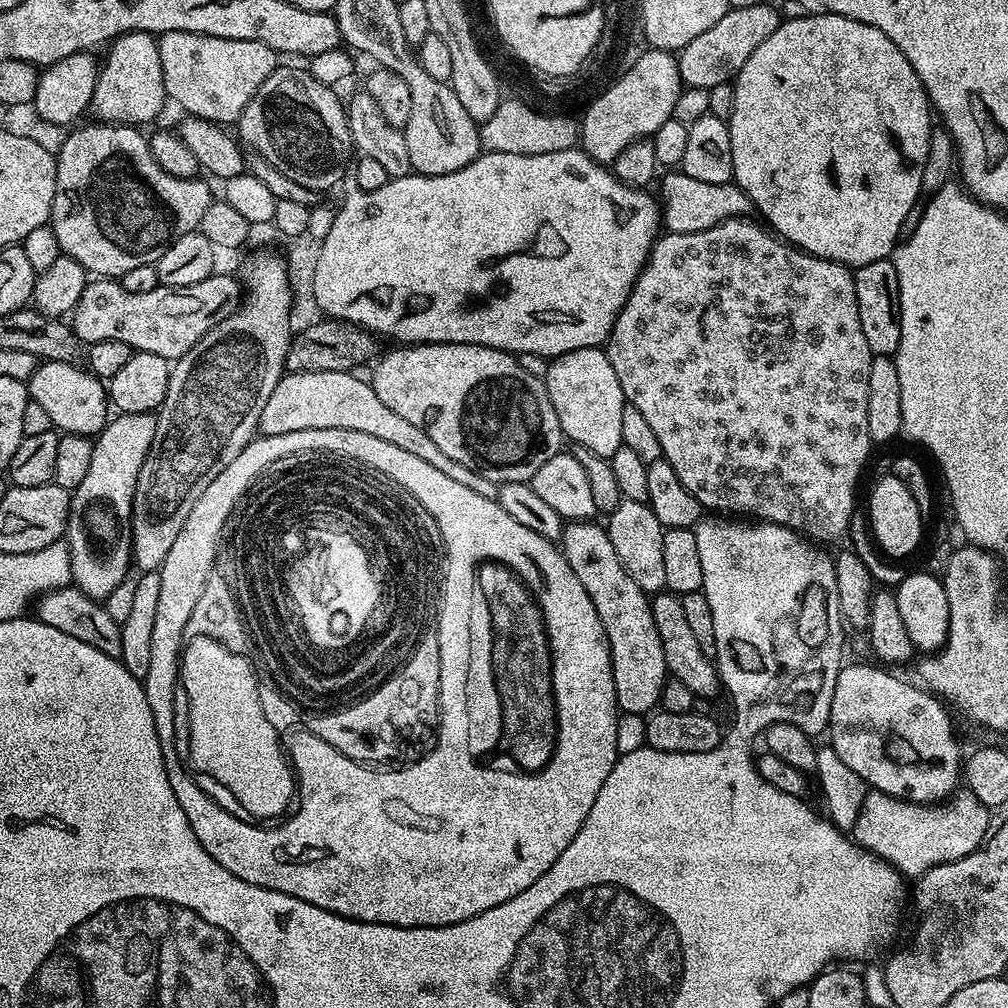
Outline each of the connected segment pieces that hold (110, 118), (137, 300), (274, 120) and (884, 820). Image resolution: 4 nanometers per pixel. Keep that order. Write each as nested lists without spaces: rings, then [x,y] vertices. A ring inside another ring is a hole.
[[[125,32],[107,45],[108,57],[99,65],[90,112],[100,122],[145,126],[156,120],[168,100],[162,78],[162,58],[157,37],[151,32]]]
[[[213,274],[192,288],[158,287],[150,294],[130,294],[115,279],[96,278],[82,290],[70,325],[85,345],[94,342],[126,342],[135,351],[158,354],[175,362],[200,341],[214,325],[231,316],[242,303],[242,284],[232,276]]]
[[[278,66],[266,82],[258,86],[246,110],[242,110],[238,121],[239,139],[251,151],[262,154],[270,166],[282,170],[286,178],[294,178],[298,186],[324,194],[327,188],[335,184],[337,187],[343,181],[354,156],[346,104],[336,97],[336,92],[335,87],[323,84],[303,67]]]
[[[872,790],[865,796],[850,836],[864,851],[872,852],[888,862],[901,875],[915,878],[936,865],[958,861],[959,858],[968,857],[976,852],[989,833],[990,816],[992,816],[991,811],[967,790],[955,793],[945,804],[935,805],[912,804],[907,800]]]

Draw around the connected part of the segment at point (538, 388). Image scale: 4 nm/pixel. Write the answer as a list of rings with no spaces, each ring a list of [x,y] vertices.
[[[413,344],[396,346],[393,349],[393,352],[388,352],[385,356],[383,353],[372,368],[371,386],[374,394],[378,394],[378,398],[382,398],[382,402],[390,406],[390,410],[408,419],[413,426],[418,426],[418,430],[423,430],[447,456],[454,458],[454,462],[462,462],[462,466],[470,466],[470,470],[482,474],[482,478],[490,478],[498,485],[510,482],[526,484],[548,459],[554,458],[554,454],[562,451],[563,444],[560,443],[565,443],[566,437],[558,422],[558,414],[554,414],[554,402],[550,402],[550,394],[546,390],[544,381],[534,378],[534,374],[526,374],[526,370],[522,370],[519,359],[513,353],[477,344]]]

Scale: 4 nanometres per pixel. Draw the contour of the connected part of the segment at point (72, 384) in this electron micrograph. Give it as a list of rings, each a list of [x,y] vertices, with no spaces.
[[[48,360],[37,363],[34,374],[26,383],[31,400],[45,408],[53,429],[61,433],[73,432],[92,438],[103,430],[110,419],[105,381],[76,364]]]

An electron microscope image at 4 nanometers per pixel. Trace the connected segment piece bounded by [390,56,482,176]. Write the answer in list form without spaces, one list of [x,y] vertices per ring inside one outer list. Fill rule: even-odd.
[[[396,56],[390,60],[390,66],[406,78],[406,86],[410,86],[410,118],[404,123],[402,131],[406,147],[410,150],[413,173],[421,176],[454,174],[454,170],[462,170],[462,166],[481,155],[477,121],[466,114],[449,81],[430,78],[430,74],[422,70],[419,59],[413,57],[411,60],[408,56]]]

